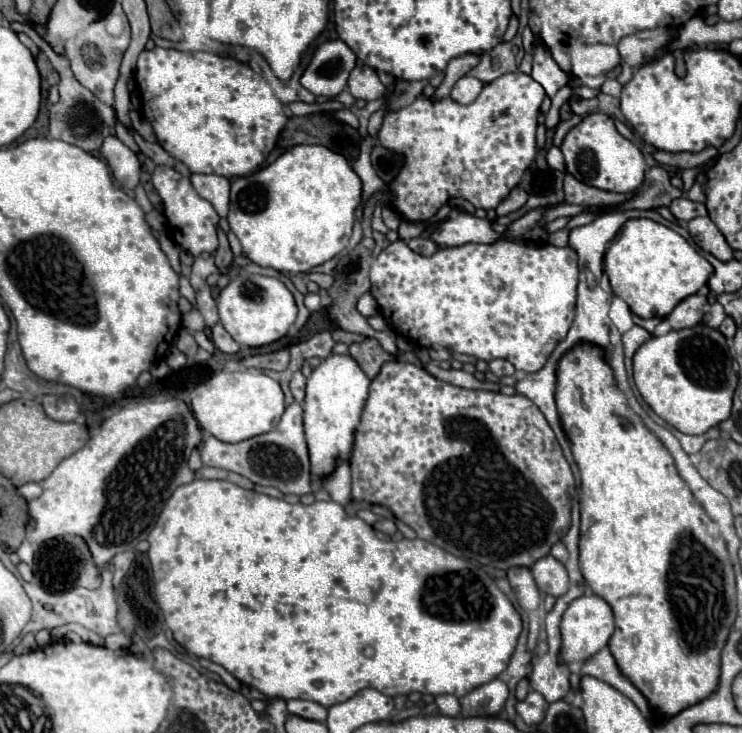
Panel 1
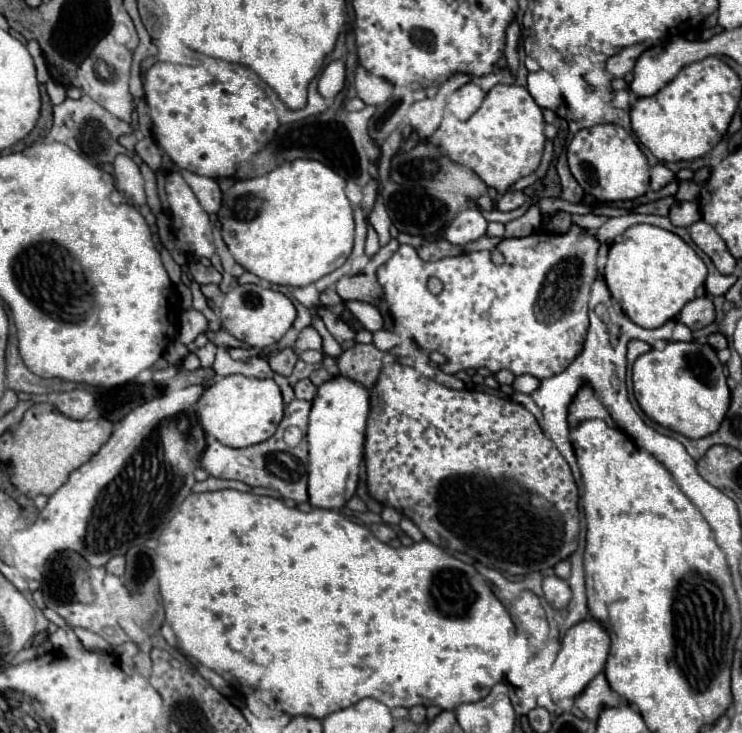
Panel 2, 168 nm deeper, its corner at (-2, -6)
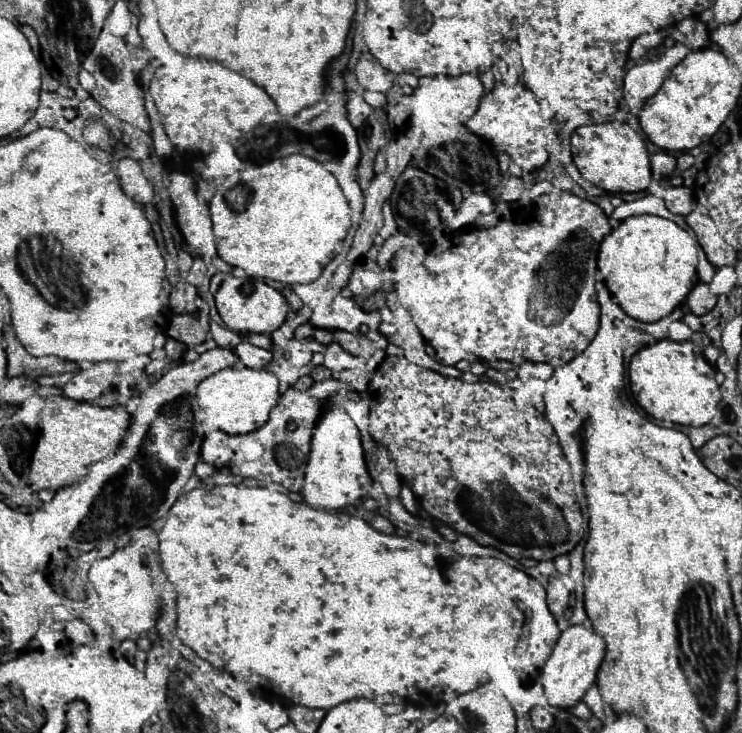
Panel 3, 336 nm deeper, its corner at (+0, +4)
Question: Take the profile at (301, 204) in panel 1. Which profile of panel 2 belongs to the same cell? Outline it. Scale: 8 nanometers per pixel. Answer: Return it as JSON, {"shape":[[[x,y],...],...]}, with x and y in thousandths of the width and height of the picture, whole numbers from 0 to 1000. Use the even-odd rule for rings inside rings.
{"shape":[[[415,216],[385,221],[350,243],[321,246],[294,286],[299,327],[318,360],[348,379],[375,390],[415,390],[458,366],[474,344],[477,297],[464,254],[461,240]]]}

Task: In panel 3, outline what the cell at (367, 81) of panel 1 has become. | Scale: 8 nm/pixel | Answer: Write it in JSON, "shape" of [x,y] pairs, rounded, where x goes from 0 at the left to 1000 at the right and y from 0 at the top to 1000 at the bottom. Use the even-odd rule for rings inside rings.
{"shape":[[[488,76],[480,87],[480,112],[482,117],[488,117],[491,123],[501,123],[501,126],[520,126],[531,117],[531,101],[515,95],[515,90],[501,82],[499,76]]]}

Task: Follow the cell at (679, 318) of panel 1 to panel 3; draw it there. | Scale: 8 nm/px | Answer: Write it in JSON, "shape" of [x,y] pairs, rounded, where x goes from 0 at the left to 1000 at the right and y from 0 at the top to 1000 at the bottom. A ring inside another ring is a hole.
{"shape":[[[949,385],[938,387],[935,396],[933,396],[930,404],[927,404],[927,420],[930,420],[930,426],[938,428],[938,431],[949,431],[949,428],[954,428],[962,417],[965,417],[965,404],[957,401],[954,387],[949,387]]]}

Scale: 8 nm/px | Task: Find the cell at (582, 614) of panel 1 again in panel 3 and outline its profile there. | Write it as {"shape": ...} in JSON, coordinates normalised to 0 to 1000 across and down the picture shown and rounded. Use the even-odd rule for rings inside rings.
{"shape":[[[768,851],[757,859],[744,892],[728,911],[728,930],[736,939],[741,960],[768,963],[787,950],[787,944],[801,933],[806,906],[814,898],[814,870],[795,851]]]}

